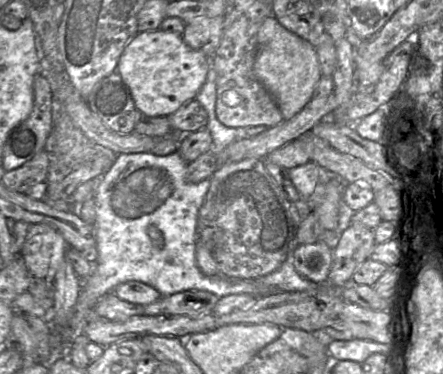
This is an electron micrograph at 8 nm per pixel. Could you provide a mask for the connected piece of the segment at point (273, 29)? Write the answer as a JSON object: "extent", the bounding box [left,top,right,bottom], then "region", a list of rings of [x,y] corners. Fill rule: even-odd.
{"extent":[254,16,322,120],"region":[[[274,16],[267,17],[262,22],[257,42],[254,74],[276,101],[283,119],[289,120],[311,100],[322,76],[316,48],[309,41],[282,26]]]}

